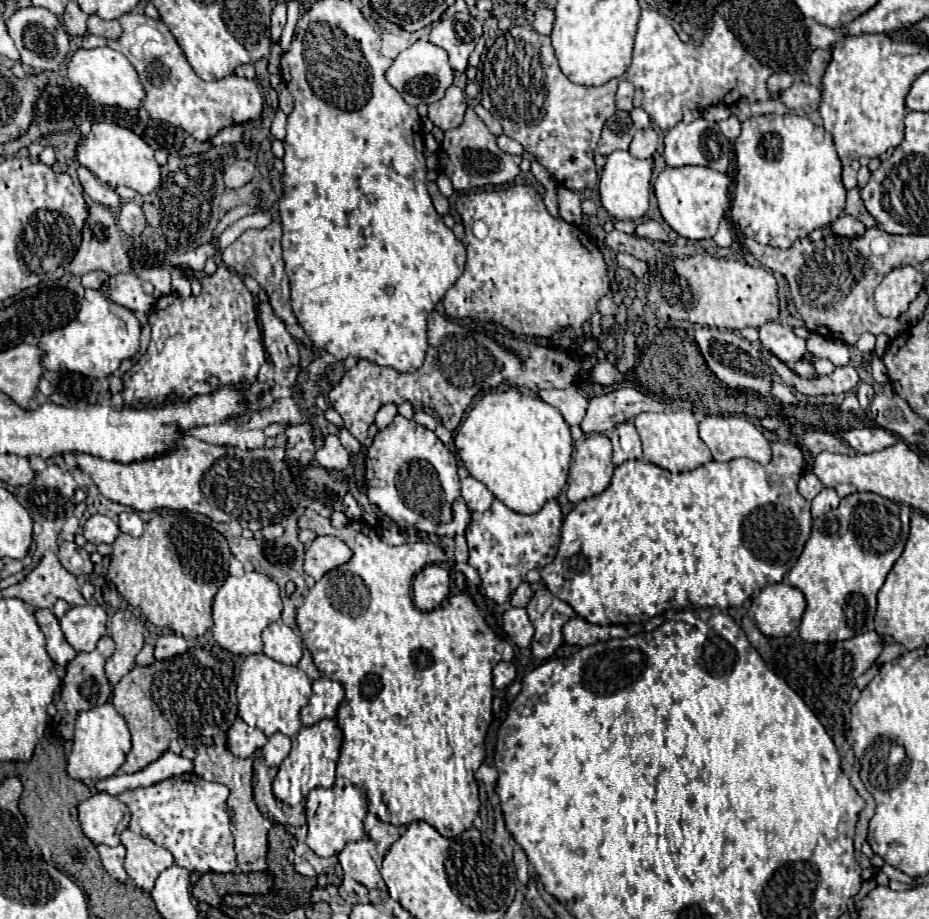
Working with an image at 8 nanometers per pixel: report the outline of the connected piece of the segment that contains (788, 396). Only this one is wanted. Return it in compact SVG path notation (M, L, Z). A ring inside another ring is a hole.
M774 382L772 385L772 395L778 398L785 405L805 405L805 402L800 401L784 384Z

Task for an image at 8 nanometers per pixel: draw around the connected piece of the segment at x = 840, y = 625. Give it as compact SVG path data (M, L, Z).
M852 493L844 497L838 509L814 519L812 535L794 567L788 573L790 585L800 589L806 597L806 611L800 623L800 637L808 643L832 643L852 639L854 635L874 629L876 593L902 549L910 531L910 507L880 497L876 493Z

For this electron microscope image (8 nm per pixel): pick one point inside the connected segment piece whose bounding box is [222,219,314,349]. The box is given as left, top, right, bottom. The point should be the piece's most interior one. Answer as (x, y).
(257, 253)

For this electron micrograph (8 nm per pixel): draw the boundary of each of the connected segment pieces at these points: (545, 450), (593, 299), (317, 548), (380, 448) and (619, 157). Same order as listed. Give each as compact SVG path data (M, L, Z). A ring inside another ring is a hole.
M518 389L480 397L458 427L454 441L468 473L516 513L538 513L566 485L572 457L570 427L556 407Z
M512 185L506 189L472 191L456 201L456 211L462 217L466 229L466 267L454 287L450 287L442 299L444 311L450 317L470 317L476 321L492 321L516 335L550 337L566 327L580 329L592 313L596 303L610 289L606 261L592 239L576 225L570 225L558 217L552 217L542 201L542 195L530 185ZM484 221L488 225L486 239L472 235L472 223Z
M318 535L308 547L306 547L306 559L304 559L304 571L312 575L316 581L322 579L324 573L328 573L334 567L340 567L342 563L350 561L352 551L346 543L342 543L338 537L332 535Z
M396 415L386 429L374 435L366 451L366 495L400 527L414 527L440 537L462 535L470 523L470 511L460 497L456 467L456 457L434 431Z
M614 151L600 177L600 199L604 209L616 219L640 219L650 203L650 179L654 159L636 159L628 151Z

